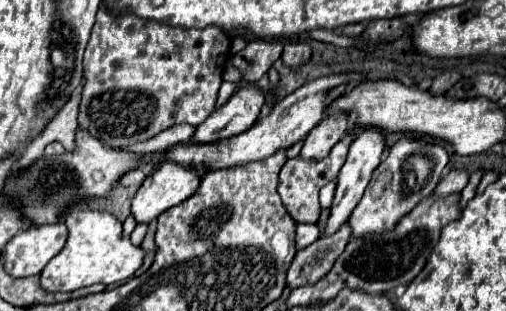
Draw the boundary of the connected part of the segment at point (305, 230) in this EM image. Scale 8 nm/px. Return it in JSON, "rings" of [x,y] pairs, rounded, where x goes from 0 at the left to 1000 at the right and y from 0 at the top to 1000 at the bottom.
{"rings":[[[585,723],[585,794],[601,801],[632,762],[632,736],[625,723]]]}

